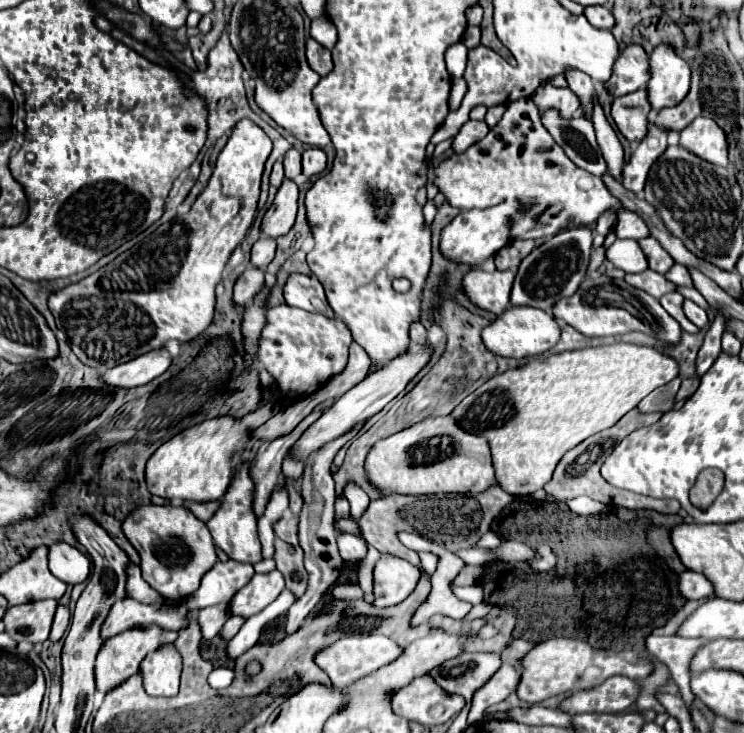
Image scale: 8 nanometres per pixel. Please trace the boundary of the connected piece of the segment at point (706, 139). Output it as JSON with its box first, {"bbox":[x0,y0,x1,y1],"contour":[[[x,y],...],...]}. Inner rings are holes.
{"bbox":[679,118,727,166],"contour":[[[695,118],[679,132],[679,146],[701,160],[727,166],[727,142],[719,126],[711,118]]]}

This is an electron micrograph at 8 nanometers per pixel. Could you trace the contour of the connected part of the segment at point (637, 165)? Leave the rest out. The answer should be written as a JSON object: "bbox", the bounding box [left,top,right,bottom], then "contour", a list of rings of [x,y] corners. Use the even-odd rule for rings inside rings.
{"bbox":[621,122,669,194],"contour":[[[655,122],[647,124],[647,136],[639,142],[639,146],[635,148],[635,152],[631,154],[629,162],[623,168],[623,182],[621,184],[627,190],[631,190],[635,194],[643,192],[649,168],[661,156],[661,152],[665,152],[667,138],[669,138],[667,128],[657,126]]]}

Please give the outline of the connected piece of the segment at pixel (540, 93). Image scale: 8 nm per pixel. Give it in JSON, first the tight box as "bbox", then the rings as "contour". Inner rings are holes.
{"bbox":[533,82,579,118],"contour":[[[549,82],[541,84],[533,98],[535,106],[541,110],[541,112],[547,112],[547,110],[557,110],[561,118],[573,118],[575,112],[579,110],[579,102],[577,102],[577,96],[569,90],[569,88],[555,88],[551,86]]]}

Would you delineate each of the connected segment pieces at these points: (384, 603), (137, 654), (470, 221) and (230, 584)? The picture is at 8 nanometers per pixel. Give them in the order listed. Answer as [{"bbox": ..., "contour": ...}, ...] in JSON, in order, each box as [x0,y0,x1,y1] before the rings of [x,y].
[{"bbox":[373,556,419,608],"contour":[[[381,556],[373,572],[375,606],[389,608],[391,604],[405,600],[415,590],[419,576],[419,568],[415,568],[411,562],[393,556]]]},{"bbox":[95,624,177,712],"contour":[[[147,624],[143,628],[135,628],[135,630],[125,630],[117,636],[111,636],[103,642],[99,654],[97,654],[97,662],[95,662],[95,680],[97,680],[97,690],[95,692],[95,712],[97,708],[101,706],[103,702],[103,694],[113,690],[113,686],[119,686],[121,682],[125,682],[125,678],[133,676],[137,670],[139,670],[139,664],[141,660],[153,652],[153,650],[159,650],[161,646],[167,646],[167,644],[173,644],[177,638],[177,632],[171,632],[171,630],[165,630],[161,628],[159,624]]]},{"bbox":[441,198,519,266],"contour":[[[509,198],[509,202],[503,202],[489,210],[461,212],[449,226],[443,228],[441,252],[455,262],[481,266],[485,258],[489,258],[491,254],[495,254],[499,248],[503,248],[509,242],[509,214],[513,214],[513,210],[519,210],[519,206],[517,202],[513,202],[513,198]]]},{"bbox":[185,562,253,610],"contour":[[[217,562],[201,580],[201,586],[185,600],[189,610],[201,610],[219,602],[231,602],[231,598],[253,578],[251,564],[241,562]]]}]

